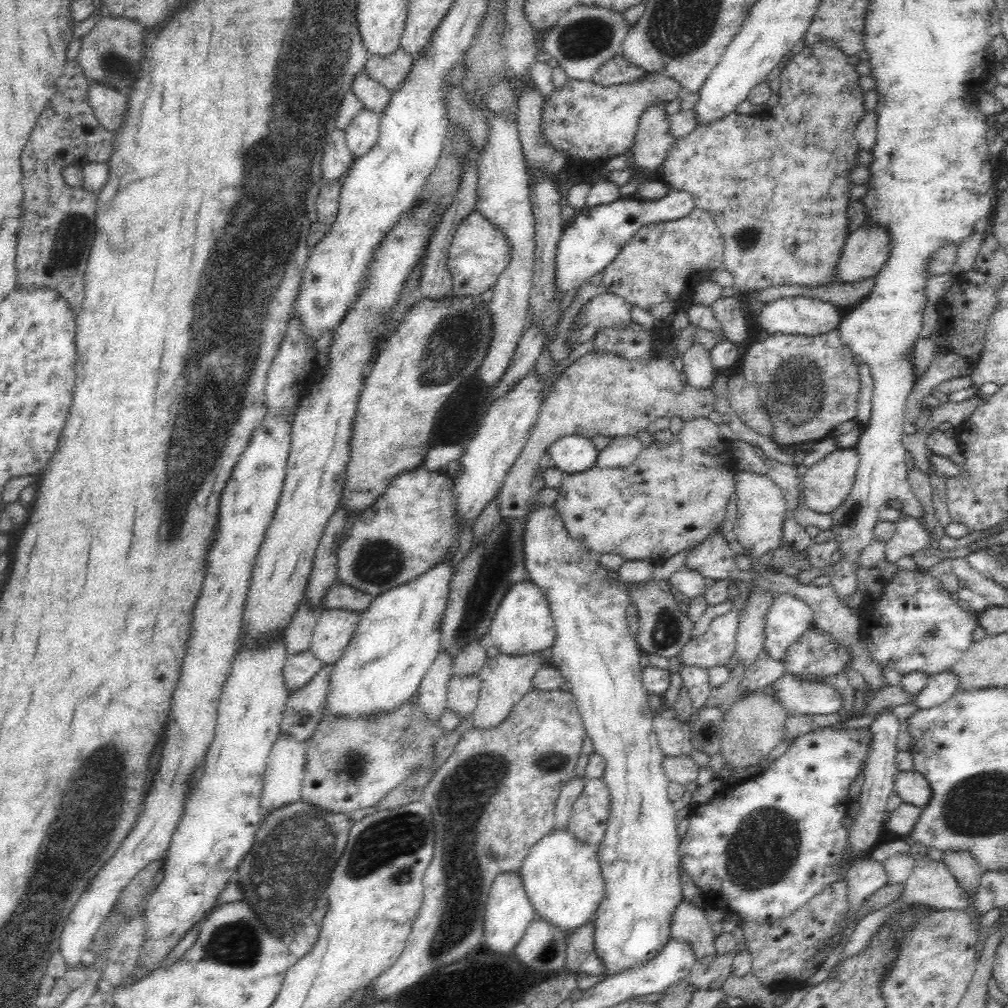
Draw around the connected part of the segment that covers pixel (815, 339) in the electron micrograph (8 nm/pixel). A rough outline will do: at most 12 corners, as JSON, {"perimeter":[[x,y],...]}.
{"perimeter":[[836,329],[747,349],[780,447],[857,416],[857,358]]}

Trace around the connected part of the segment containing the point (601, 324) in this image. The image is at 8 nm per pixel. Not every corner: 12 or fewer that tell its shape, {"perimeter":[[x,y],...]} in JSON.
{"perimeter":[[613,293],[583,305],[578,332],[581,345],[600,330],[628,328],[632,306]]}

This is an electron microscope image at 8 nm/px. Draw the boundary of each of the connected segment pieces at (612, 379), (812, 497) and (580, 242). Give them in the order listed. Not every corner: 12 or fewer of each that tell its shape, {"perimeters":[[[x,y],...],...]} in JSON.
{"perimeters":[[[593,350],[551,384],[496,496],[525,517],[540,459],[570,435],[636,437],[708,418],[712,388],[670,358]],[[855,447],[836,449],[801,479],[808,508],[831,513],[850,494]],[[693,196],[585,206],[556,244],[557,298],[606,269],[642,226],[684,218]]]}

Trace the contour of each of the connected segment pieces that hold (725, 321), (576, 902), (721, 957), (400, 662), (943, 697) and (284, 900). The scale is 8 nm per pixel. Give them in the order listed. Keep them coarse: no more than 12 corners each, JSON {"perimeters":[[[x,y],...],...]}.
{"perimeters":[[[738,295],[711,306],[728,341],[748,338],[747,319]],[[544,834],[518,873],[537,917],[570,933],[605,883],[596,847]],[[734,953],[698,959],[688,982],[698,990],[722,988]],[[453,557],[320,612],[325,716],[382,714],[441,650]],[[952,671],[931,673],[908,703],[926,710],[946,702],[957,690]],[[264,811],[232,880],[274,935],[321,924],[350,820]]]}

